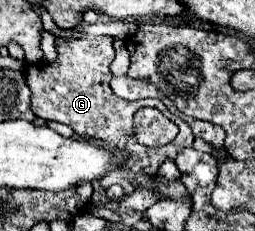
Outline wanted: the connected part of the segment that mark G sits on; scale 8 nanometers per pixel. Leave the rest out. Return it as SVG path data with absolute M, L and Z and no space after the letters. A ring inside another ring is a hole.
M103 35L103 37L83 37L83 39L73 39L73 41L61 41L57 45L57 59L53 63L41 61L37 65L27 65L25 79L33 87L31 111L35 113L35 117L43 117L45 121L65 123L83 139L97 139L101 143L107 143L109 147L119 149L121 153L127 155L125 165L129 165L133 173L155 173L161 163L165 163L167 159L175 159L179 149L183 147L193 147L197 151L217 157L215 149L209 143L201 145L199 139L191 133L189 125L181 117L169 113L167 107L159 99L143 99L143 101L119 99L109 87L109 81L113 77L109 71L109 65L113 57L115 57L115 51L113 51L111 37ZM141 107L155 107L167 119L171 119L179 127L177 139L159 149L139 145L135 139L135 129L133 129L133 115Z

